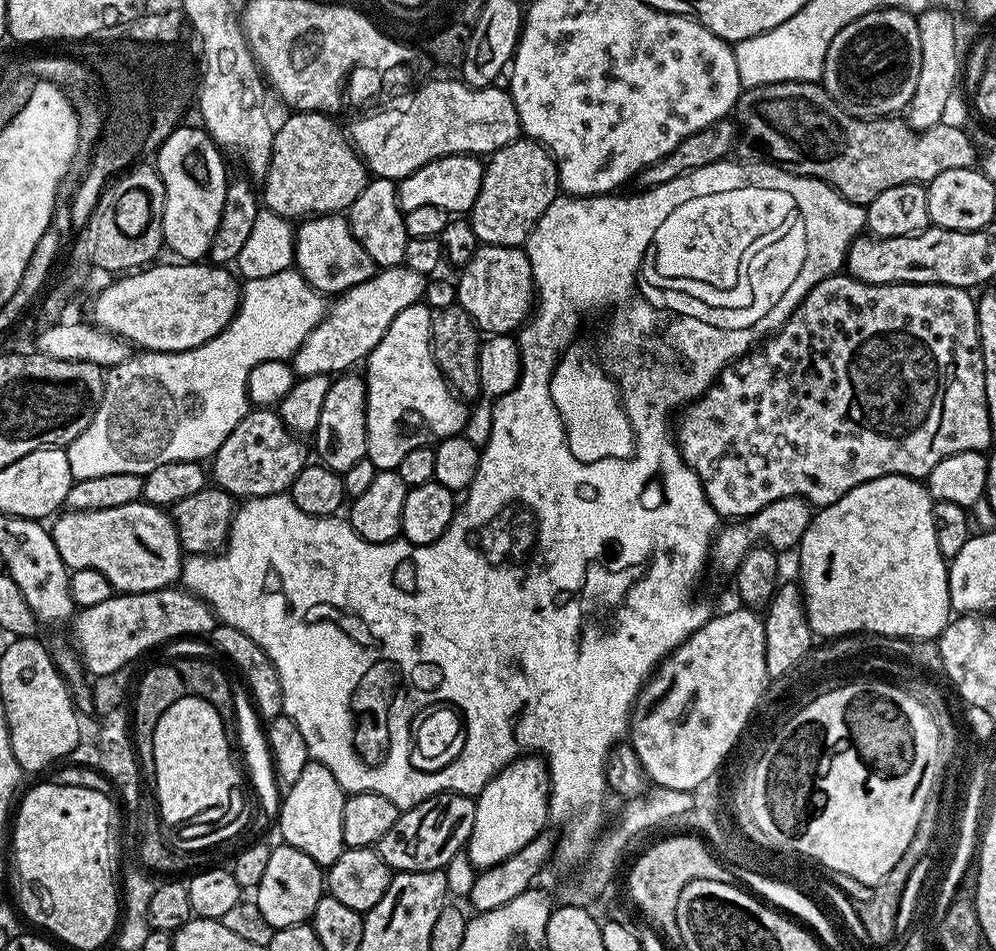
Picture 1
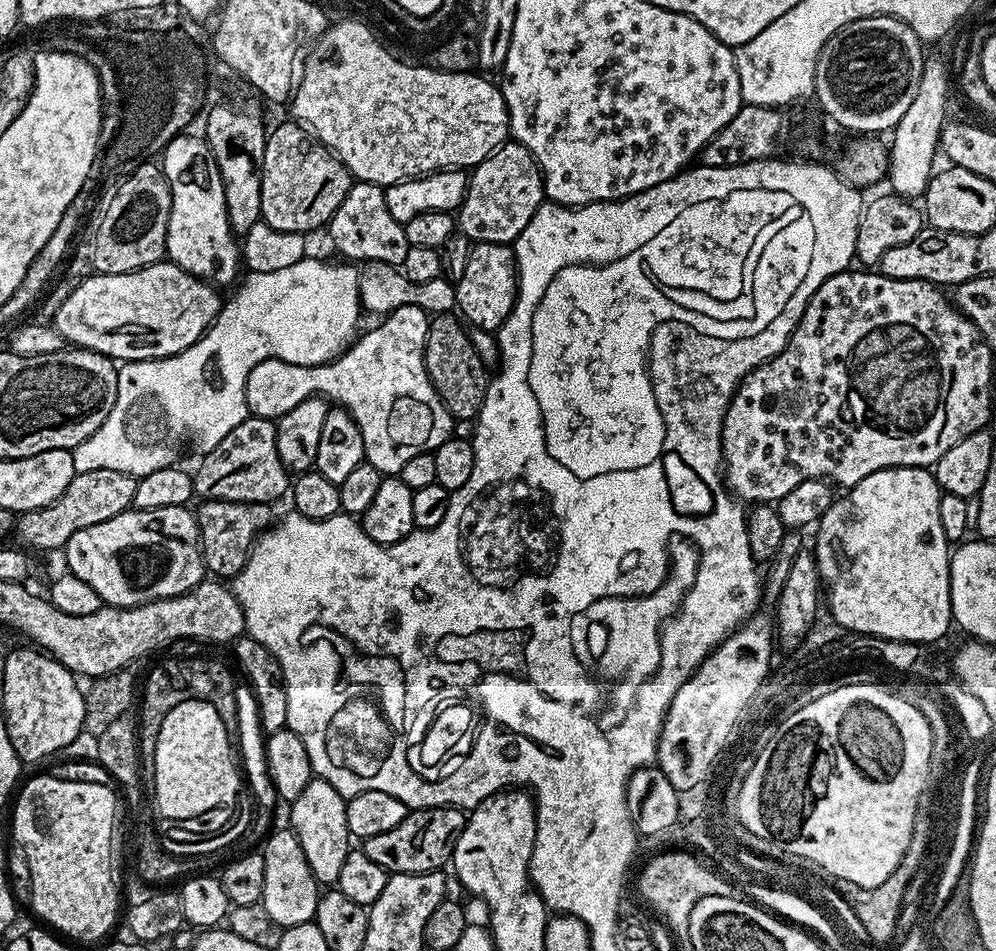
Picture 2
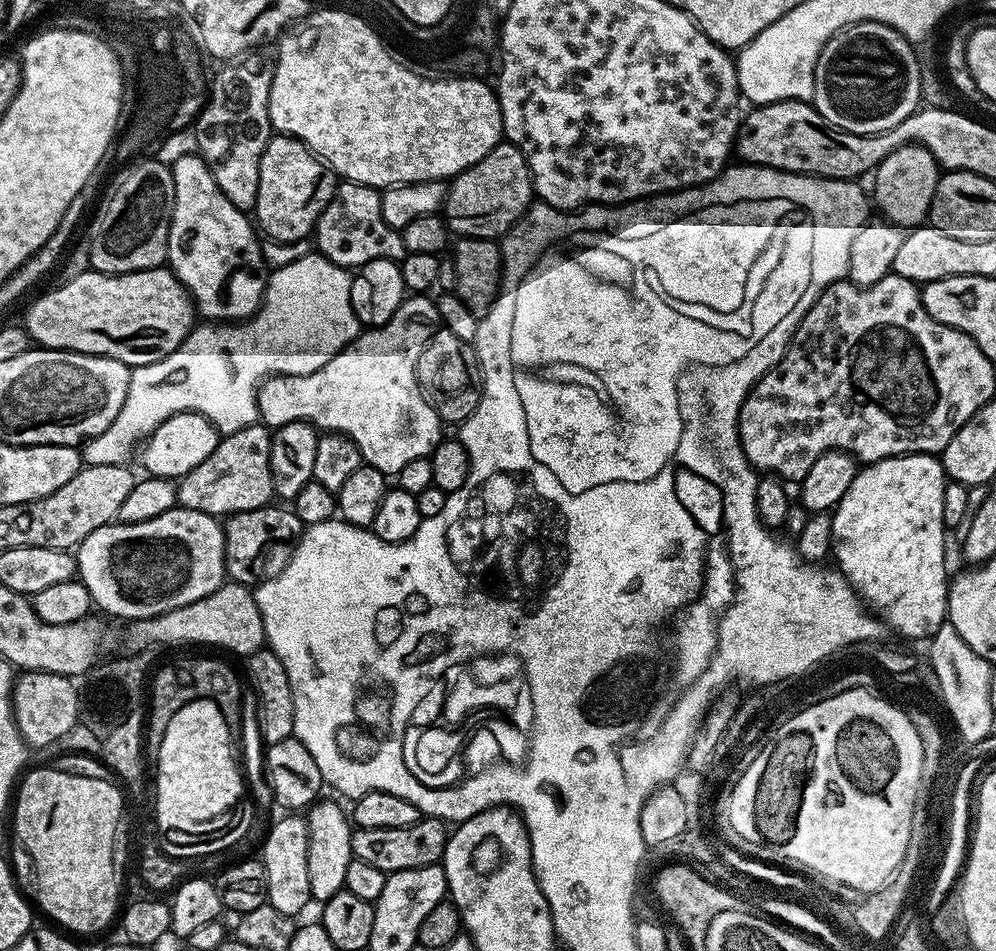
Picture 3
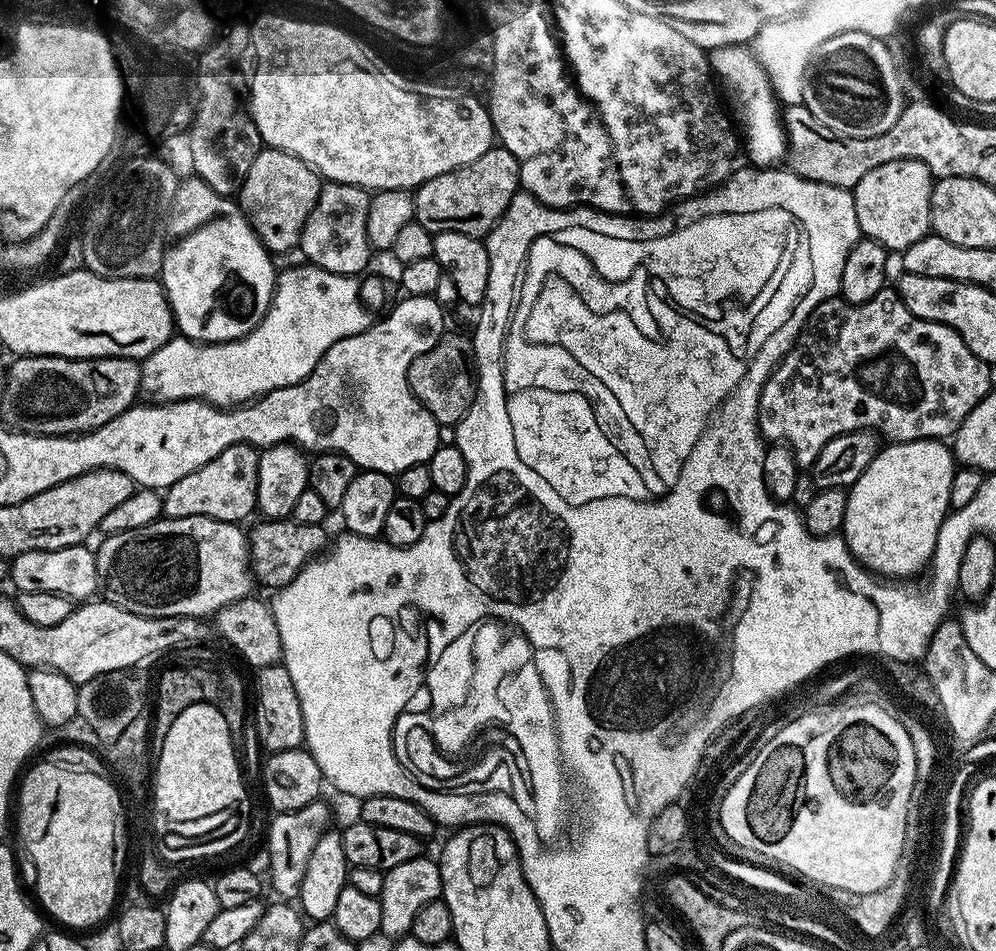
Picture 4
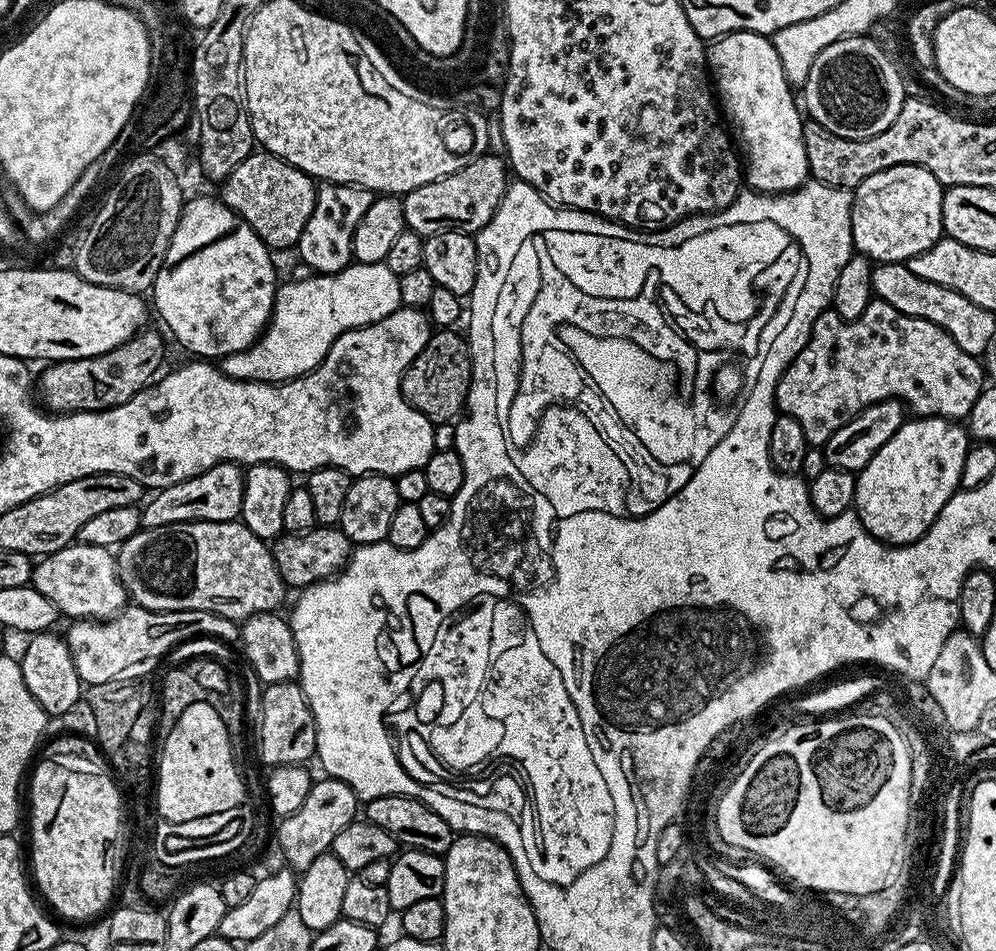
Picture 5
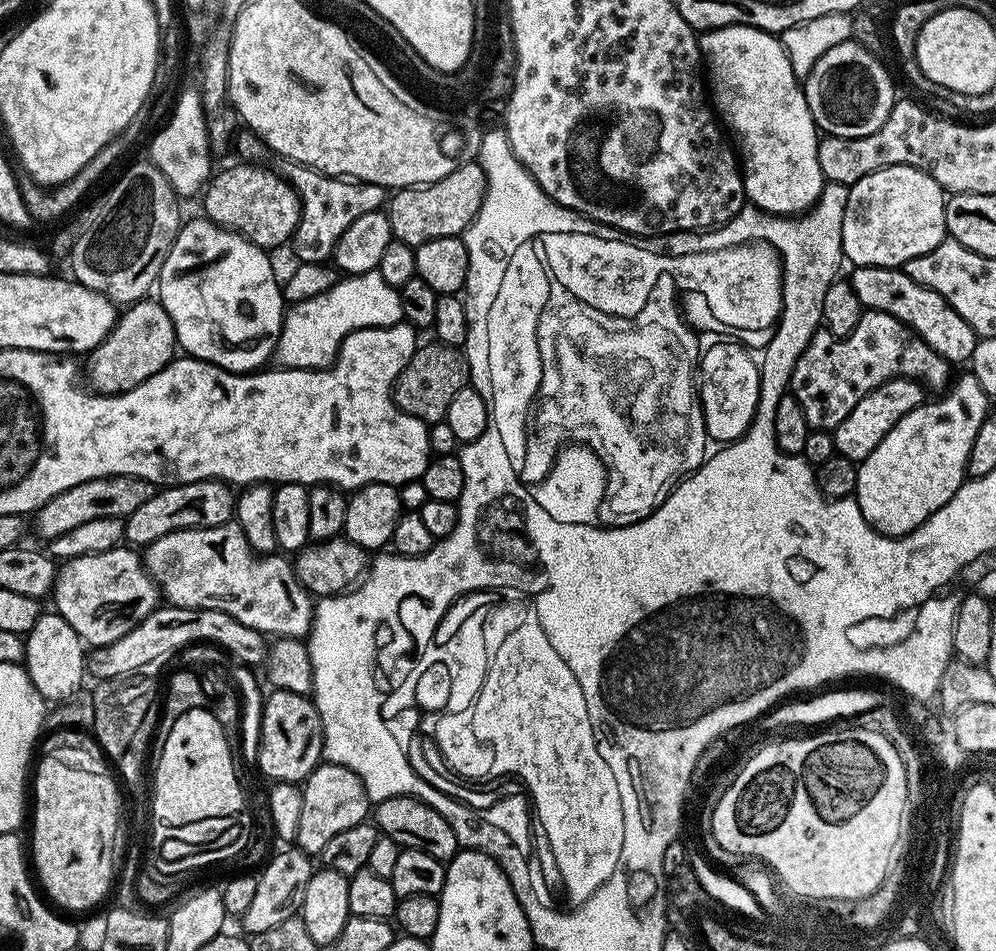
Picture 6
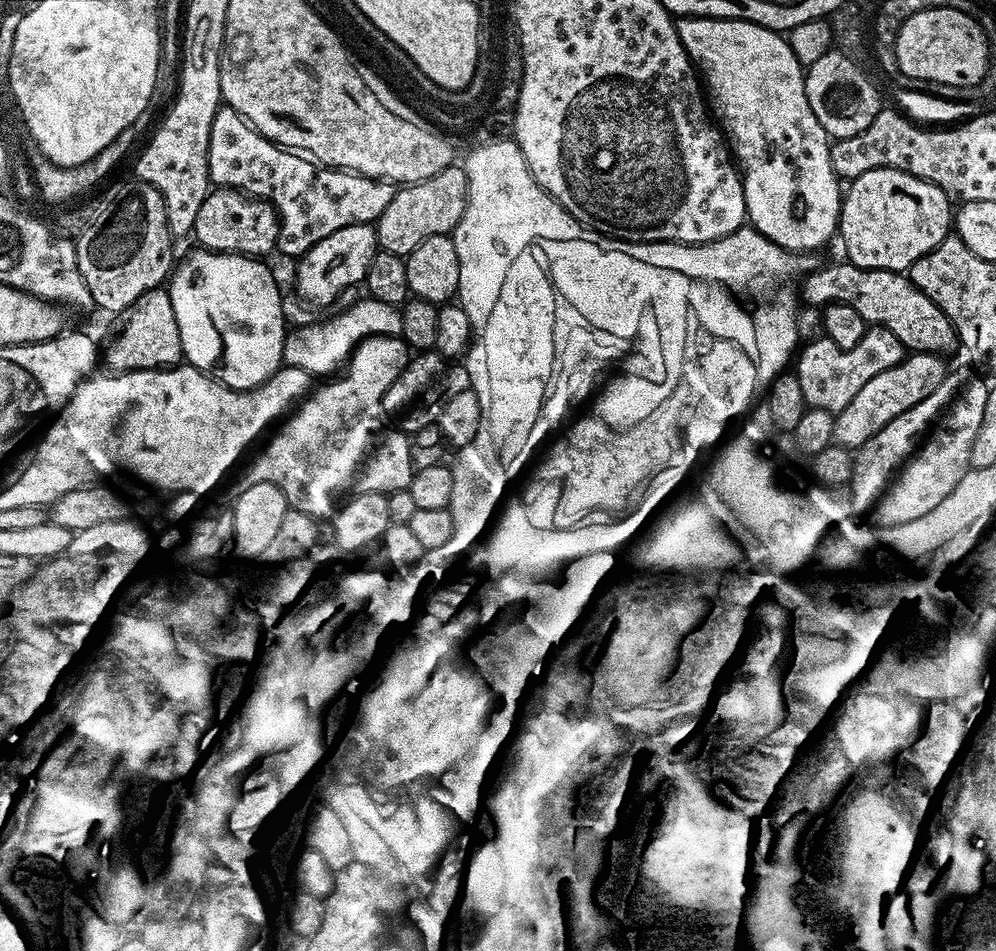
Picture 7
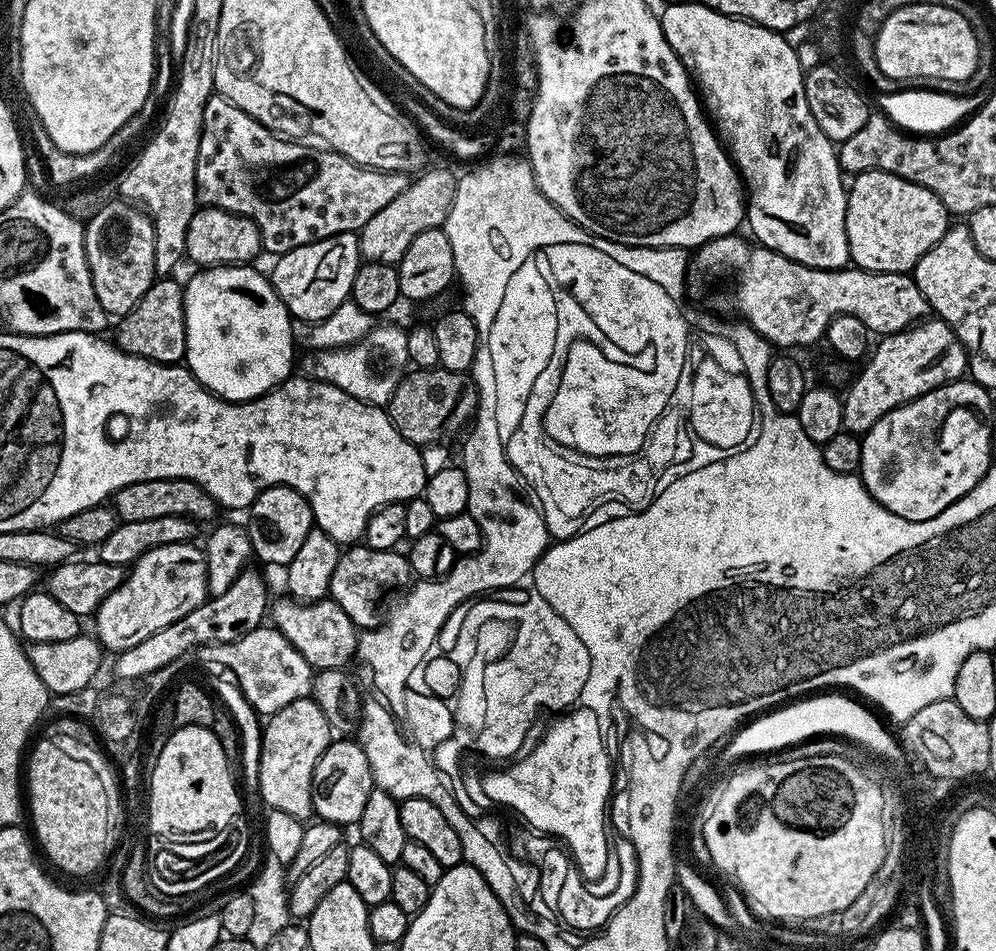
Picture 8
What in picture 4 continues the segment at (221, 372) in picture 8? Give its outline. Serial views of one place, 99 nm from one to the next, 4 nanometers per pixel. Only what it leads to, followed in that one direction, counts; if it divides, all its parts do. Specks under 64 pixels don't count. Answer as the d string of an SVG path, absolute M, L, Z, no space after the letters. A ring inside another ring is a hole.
M241 216L235 221L222 222L221 225L204 226L190 237L190 244L192 253L169 251L166 266L158 273L158 279L164 285L164 296L172 311L175 331L198 344L221 344L253 332L270 306L278 272L272 269L273 257L256 237L252 223Z

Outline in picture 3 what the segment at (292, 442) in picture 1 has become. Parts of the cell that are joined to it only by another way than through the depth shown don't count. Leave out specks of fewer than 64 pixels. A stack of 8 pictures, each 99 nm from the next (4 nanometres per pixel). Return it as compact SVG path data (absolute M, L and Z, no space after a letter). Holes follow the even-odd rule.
M260 422L223 437L206 462L179 477L176 490L179 507L202 511L217 518L265 507L271 501L268 499L274 496L270 474L271 449L272 432Z

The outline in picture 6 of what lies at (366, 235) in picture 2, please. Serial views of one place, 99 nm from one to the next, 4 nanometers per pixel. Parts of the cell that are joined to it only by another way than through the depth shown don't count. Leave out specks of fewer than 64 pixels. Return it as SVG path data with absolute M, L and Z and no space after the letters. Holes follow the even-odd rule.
M292 164L286 179L300 196L300 221L291 238L290 248L296 251L299 263L324 264L333 259L336 243L347 228L362 214L381 211L386 204L386 190L364 180L353 180L339 176L327 176L306 168L303 164Z

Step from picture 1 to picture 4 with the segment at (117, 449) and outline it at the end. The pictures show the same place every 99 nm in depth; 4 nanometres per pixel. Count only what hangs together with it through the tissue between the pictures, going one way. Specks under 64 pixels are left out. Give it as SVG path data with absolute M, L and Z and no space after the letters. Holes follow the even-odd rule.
M303 266L281 271L272 291L272 301L258 326L250 334L221 344L198 344L176 334L140 364L140 390L149 401L204 400L217 408L243 406L258 396L302 382L318 366L322 354L342 338L350 338L374 322L374 316L360 305L362 288L355 276L330 274L321 268Z

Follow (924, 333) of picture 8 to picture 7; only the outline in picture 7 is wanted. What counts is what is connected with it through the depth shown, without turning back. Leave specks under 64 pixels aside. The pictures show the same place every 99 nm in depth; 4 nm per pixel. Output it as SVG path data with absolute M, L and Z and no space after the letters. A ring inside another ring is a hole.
M913 351L905 355L898 366L890 366L890 370L874 374L874 378L870 378L870 382L866 382L866 386L858 390L858 395L850 402L850 406L835 413L835 443L843 444L849 450L859 450L870 442L870 438L874 438L874 434L878 434L878 430L882 430L882 426L894 422L898 414L906 414L910 406L918 406L922 398L930 398L930 394L934 394L934 390L942 386L944 377L950 371L949 365L944 365L944 360L943 355L935 352Z

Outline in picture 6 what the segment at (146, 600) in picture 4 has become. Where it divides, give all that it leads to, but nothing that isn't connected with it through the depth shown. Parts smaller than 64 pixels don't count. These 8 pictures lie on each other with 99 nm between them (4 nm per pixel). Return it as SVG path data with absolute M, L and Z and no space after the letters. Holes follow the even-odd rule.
M235 520L208 528L187 528L171 531L145 547L142 556L148 576L157 584L161 597L171 607L216 609L238 619L242 626L263 632L265 637L307 637L312 630L313 597L298 582L293 561L287 555L257 554L246 542L241 526Z

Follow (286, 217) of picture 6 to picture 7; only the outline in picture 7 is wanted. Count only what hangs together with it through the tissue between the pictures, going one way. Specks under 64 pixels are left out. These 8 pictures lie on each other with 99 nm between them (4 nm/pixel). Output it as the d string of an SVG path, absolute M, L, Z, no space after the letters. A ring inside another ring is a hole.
M213 187L198 209L191 235L201 249L210 252L238 252L242 256L264 258L267 252L276 252L280 218L266 200L236 191L234 188Z

